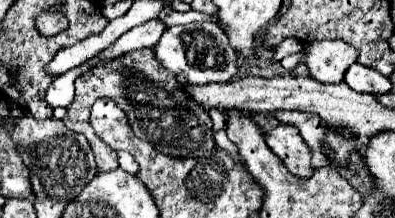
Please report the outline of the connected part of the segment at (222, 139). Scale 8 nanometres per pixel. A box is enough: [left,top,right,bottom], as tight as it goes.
[214,129,244,167]

